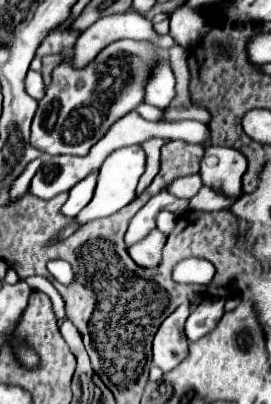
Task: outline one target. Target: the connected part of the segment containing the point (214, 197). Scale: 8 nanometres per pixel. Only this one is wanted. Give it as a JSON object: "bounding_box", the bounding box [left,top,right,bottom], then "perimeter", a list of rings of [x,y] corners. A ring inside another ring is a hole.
{"bounding_box":[187,186,231,212],"perimeter":[[[203,186],[191,200],[189,200],[189,206],[187,210],[203,210],[203,212],[213,212],[213,210],[223,210],[223,208],[229,208],[231,198],[225,198],[223,194]]]}

